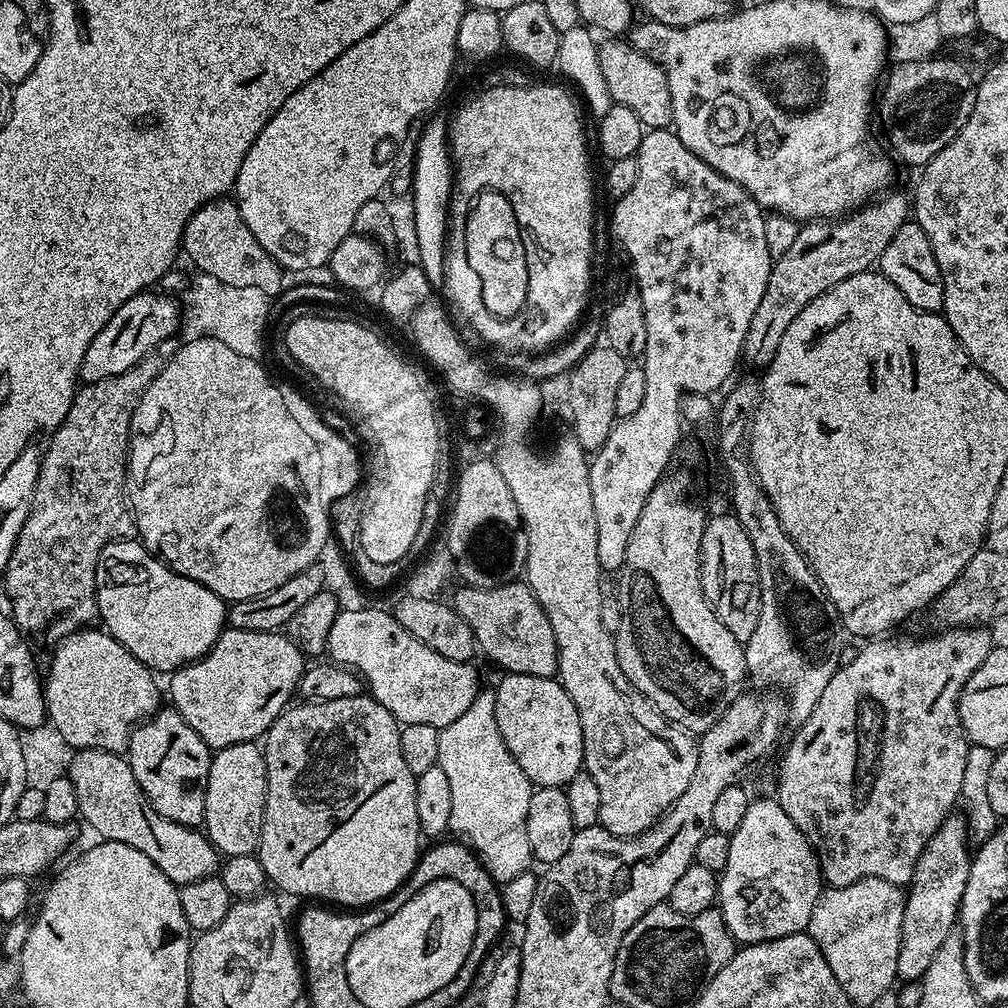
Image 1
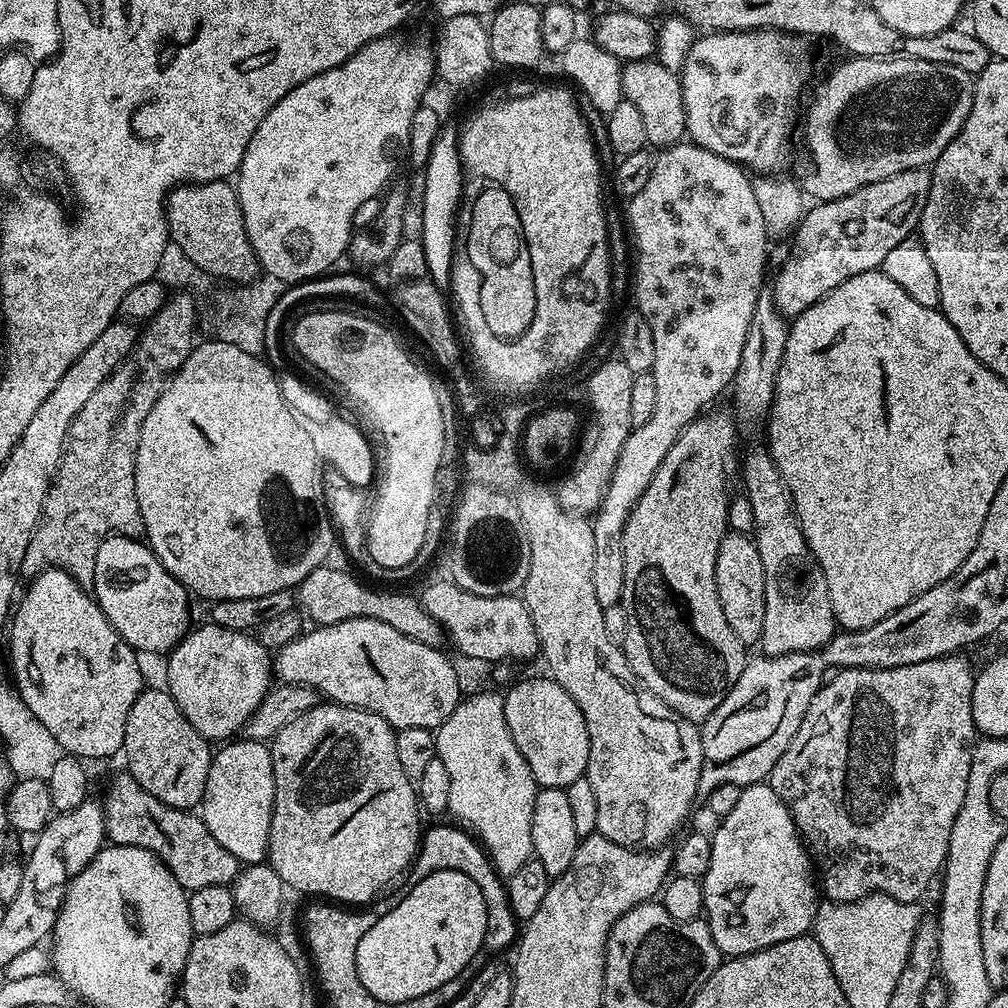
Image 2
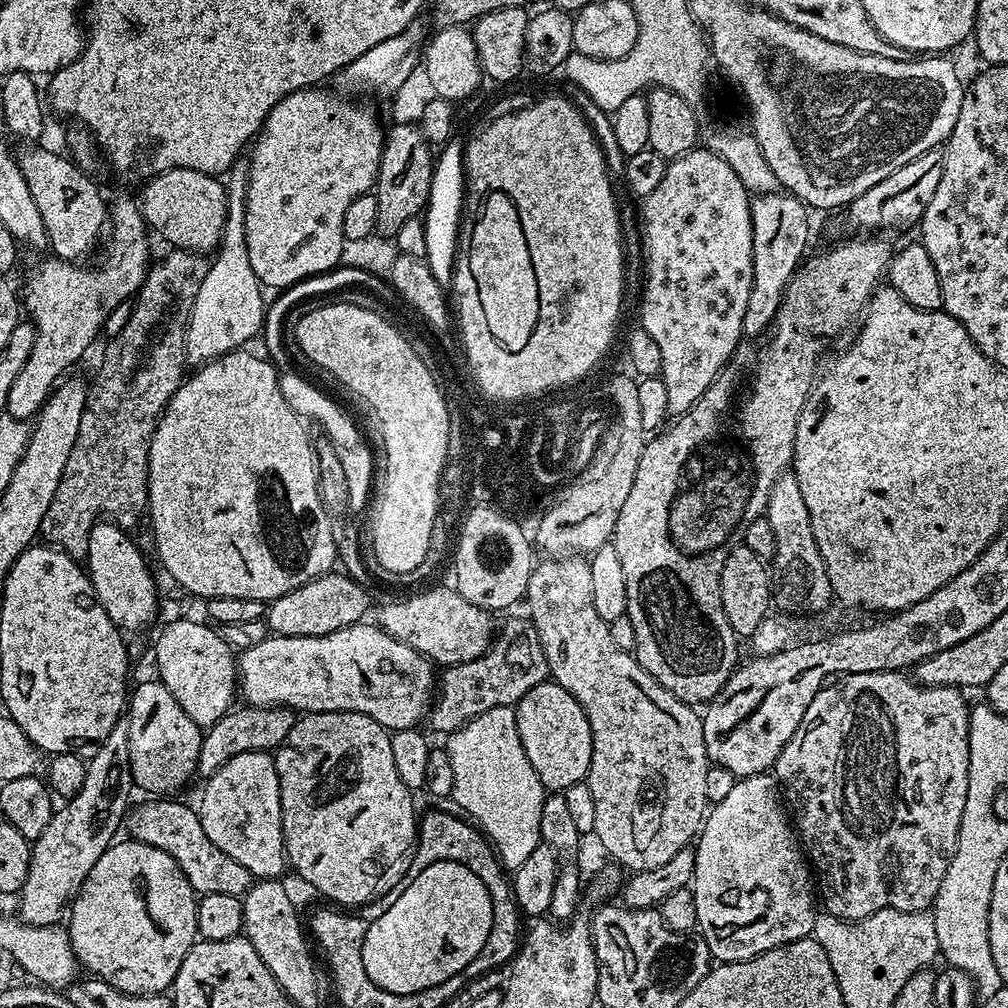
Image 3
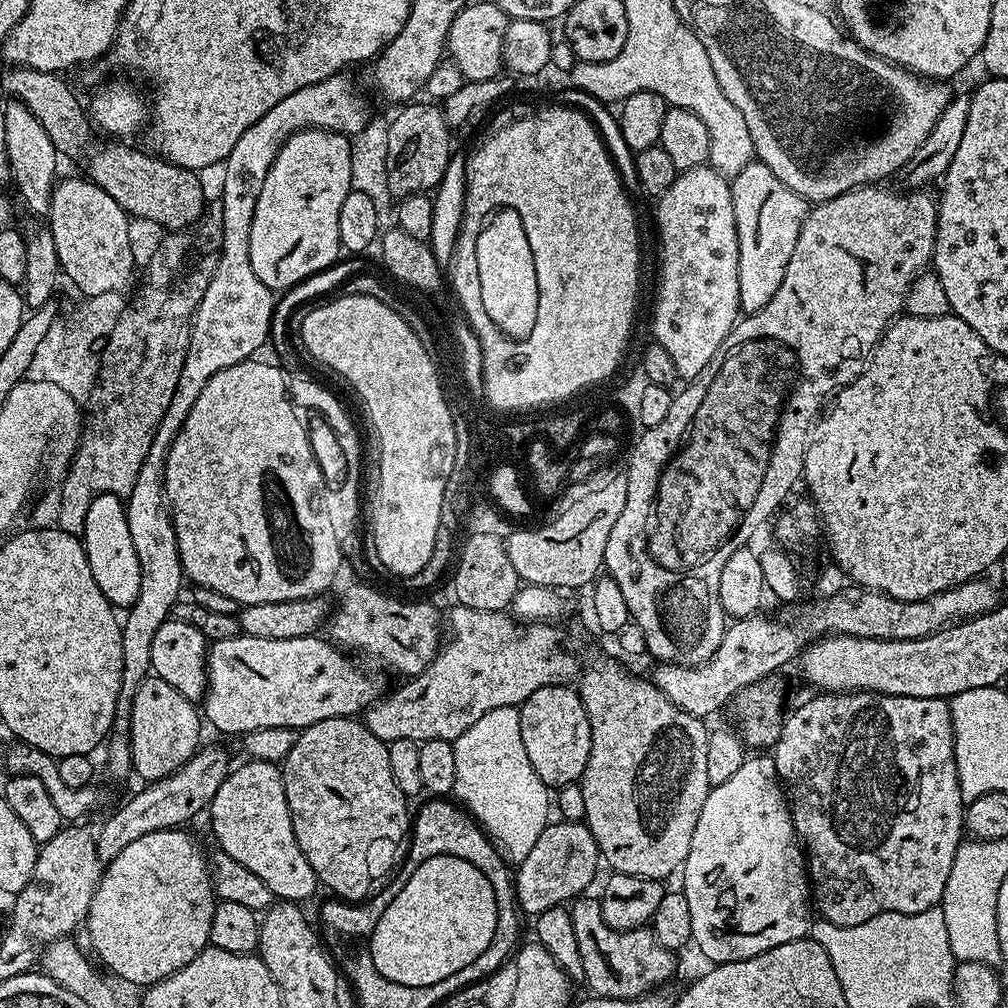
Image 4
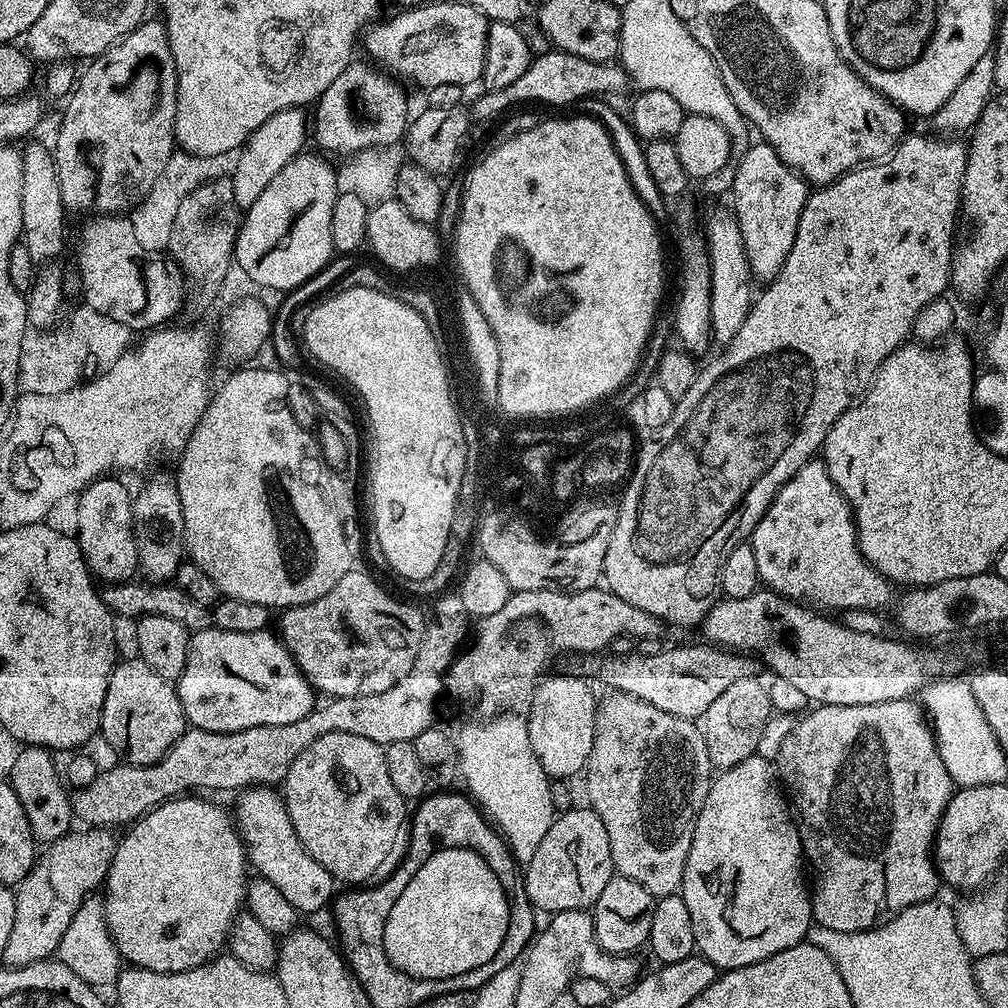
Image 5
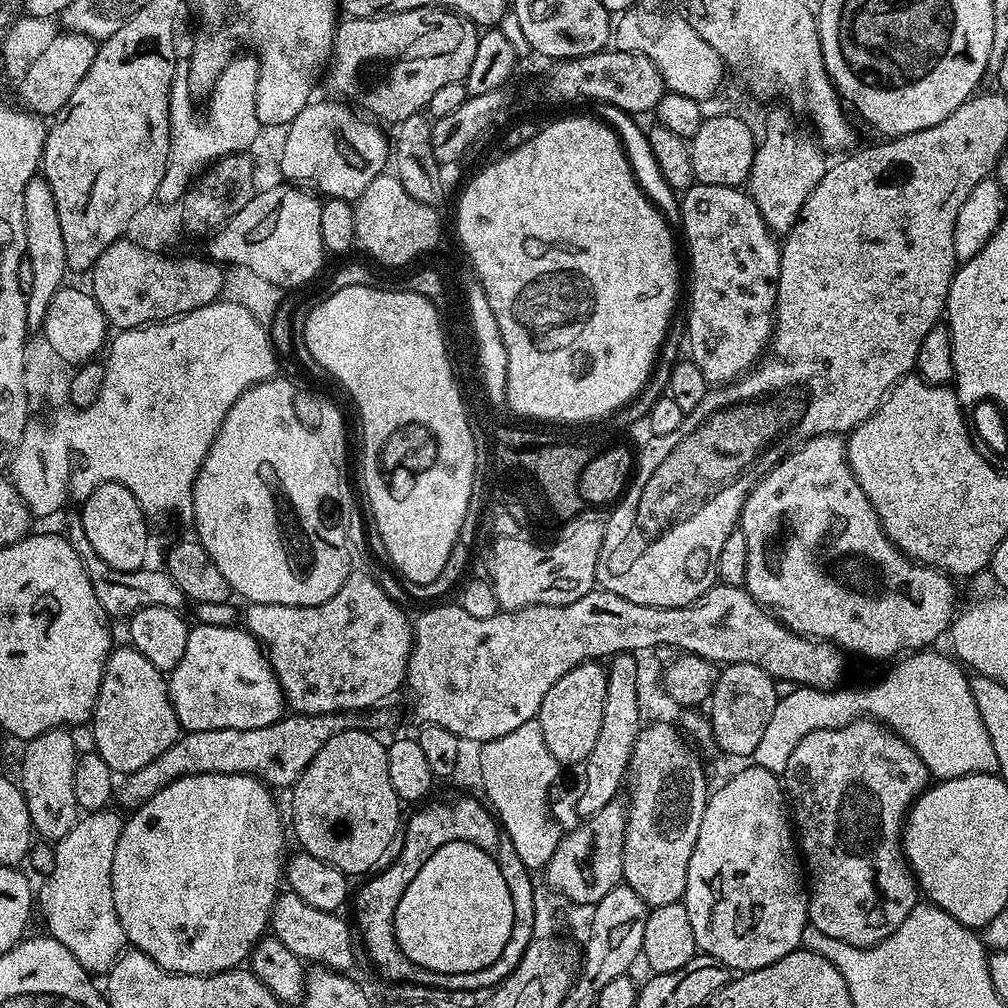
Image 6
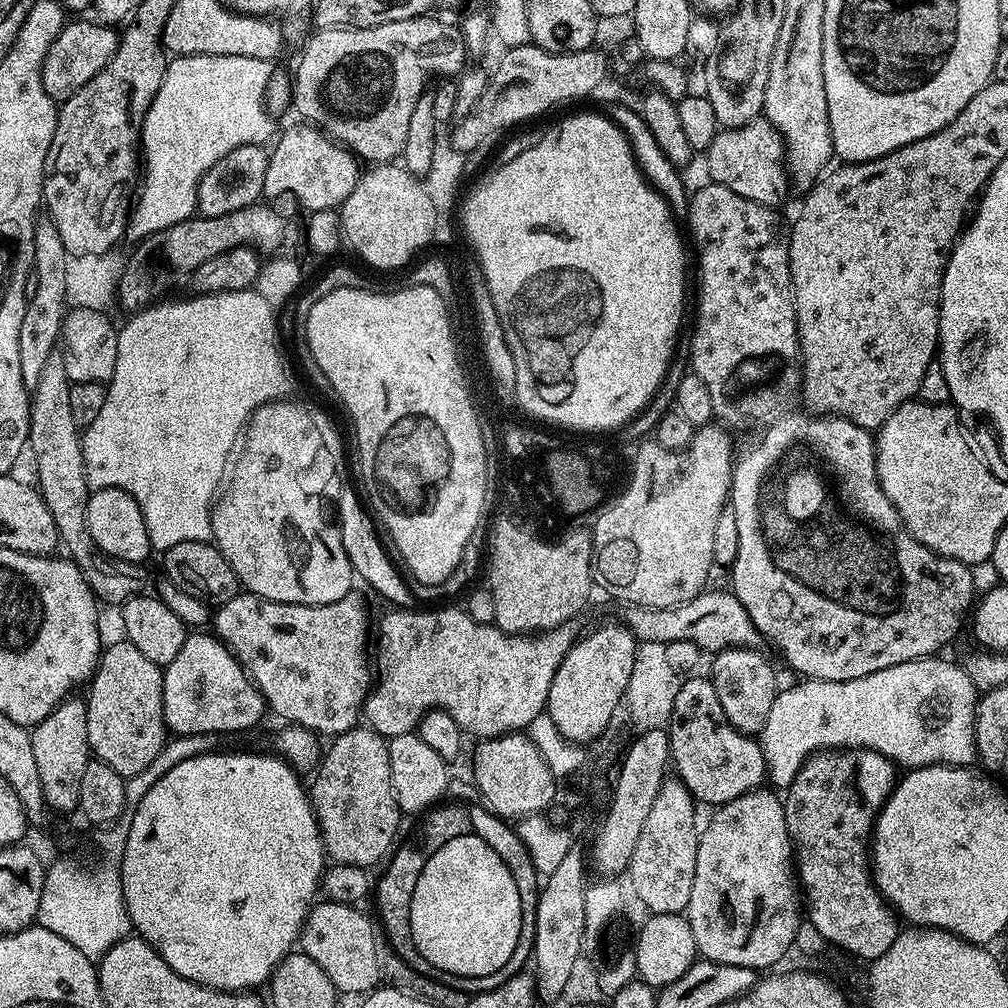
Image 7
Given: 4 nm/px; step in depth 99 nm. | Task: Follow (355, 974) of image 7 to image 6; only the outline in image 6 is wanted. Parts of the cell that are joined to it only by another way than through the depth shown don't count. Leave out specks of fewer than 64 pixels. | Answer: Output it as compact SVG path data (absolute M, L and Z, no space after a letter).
M288 890L277 896L276 904L272 907L270 932L271 935L277 936L282 942L286 942L288 949L294 950L294 954L300 960L311 962L313 965L321 968L333 968L336 972L347 973L349 971L348 967L356 960L356 952L352 949L352 934L354 938L353 929L348 929L348 924L342 917L343 915L335 912L314 910L314 906L302 902L302 898L298 898L296 892Z

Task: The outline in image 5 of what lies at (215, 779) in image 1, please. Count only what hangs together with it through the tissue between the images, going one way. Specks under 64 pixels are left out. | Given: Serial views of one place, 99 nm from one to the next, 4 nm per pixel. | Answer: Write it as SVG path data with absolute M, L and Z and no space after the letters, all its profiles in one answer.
M253 786L243 789L236 798L234 823L240 833L240 839L244 842L244 851L248 854L249 865L255 871L256 868L260 871L257 872L259 879L274 882L274 886L278 886L278 890L282 890L286 902L290 902L290 906L294 906L297 913L316 912L319 908L324 907L327 909L334 896L332 875L328 873L326 866L322 866L322 862L313 858L306 850L306 846L302 846L302 842L294 830L294 822L290 822L290 814L286 810L281 793L268 786Z

